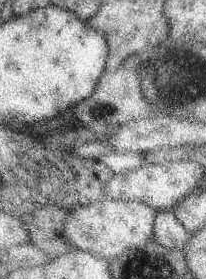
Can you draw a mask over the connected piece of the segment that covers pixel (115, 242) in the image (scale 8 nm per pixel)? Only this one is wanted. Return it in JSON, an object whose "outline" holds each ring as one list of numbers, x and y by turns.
{"outline":[[110,199,102,202,79,207,67,221,65,225,65,235,67,239,78,247,78,250,92,252,96,255,102,255,107,260,113,261,116,257,135,250,137,247,144,249,148,243,155,239,156,220,160,210,148,204,137,202,136,200,114,200]]}

